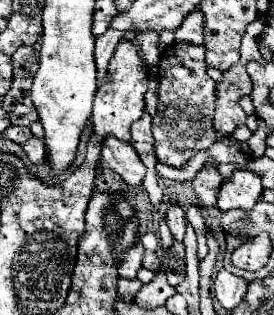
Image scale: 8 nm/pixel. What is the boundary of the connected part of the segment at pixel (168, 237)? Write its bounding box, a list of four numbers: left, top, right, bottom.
[159,213,173,253]

